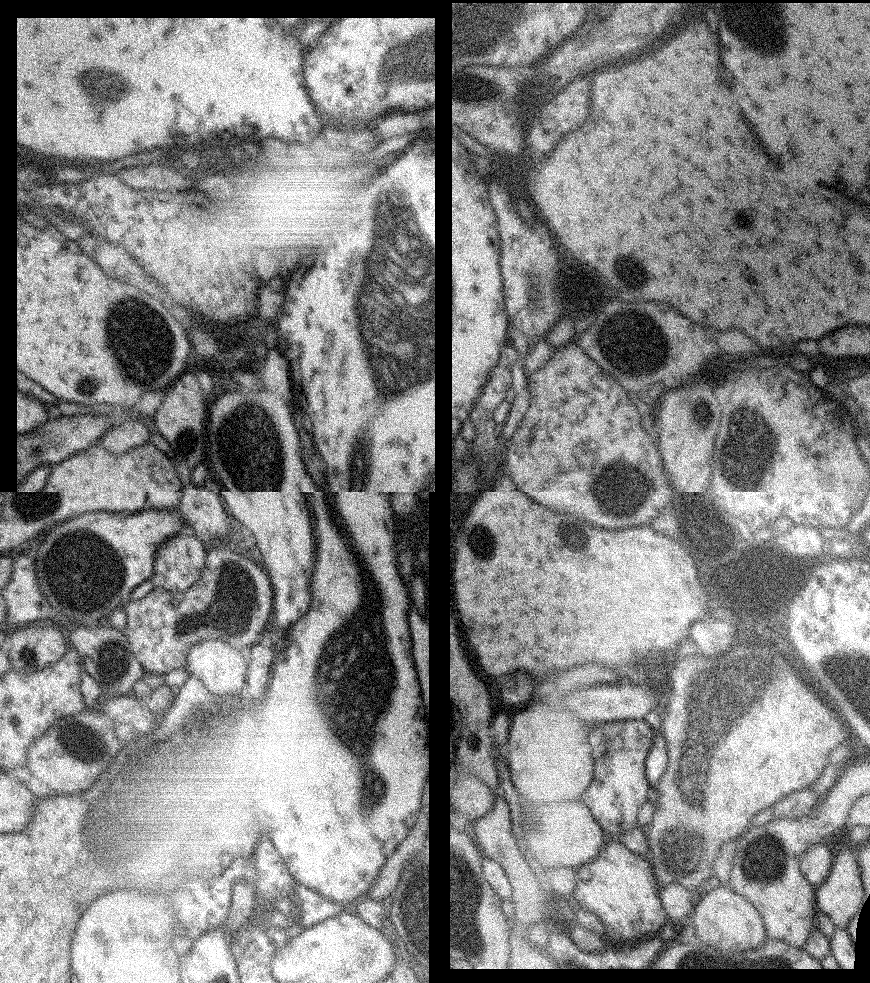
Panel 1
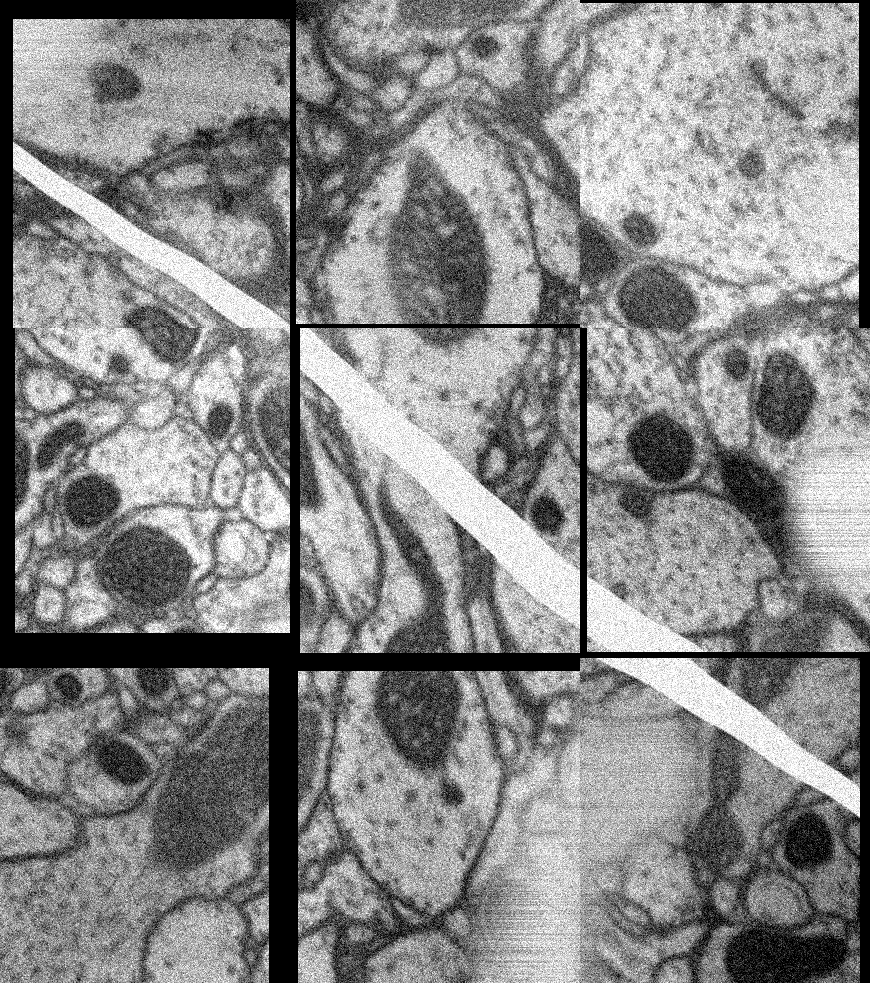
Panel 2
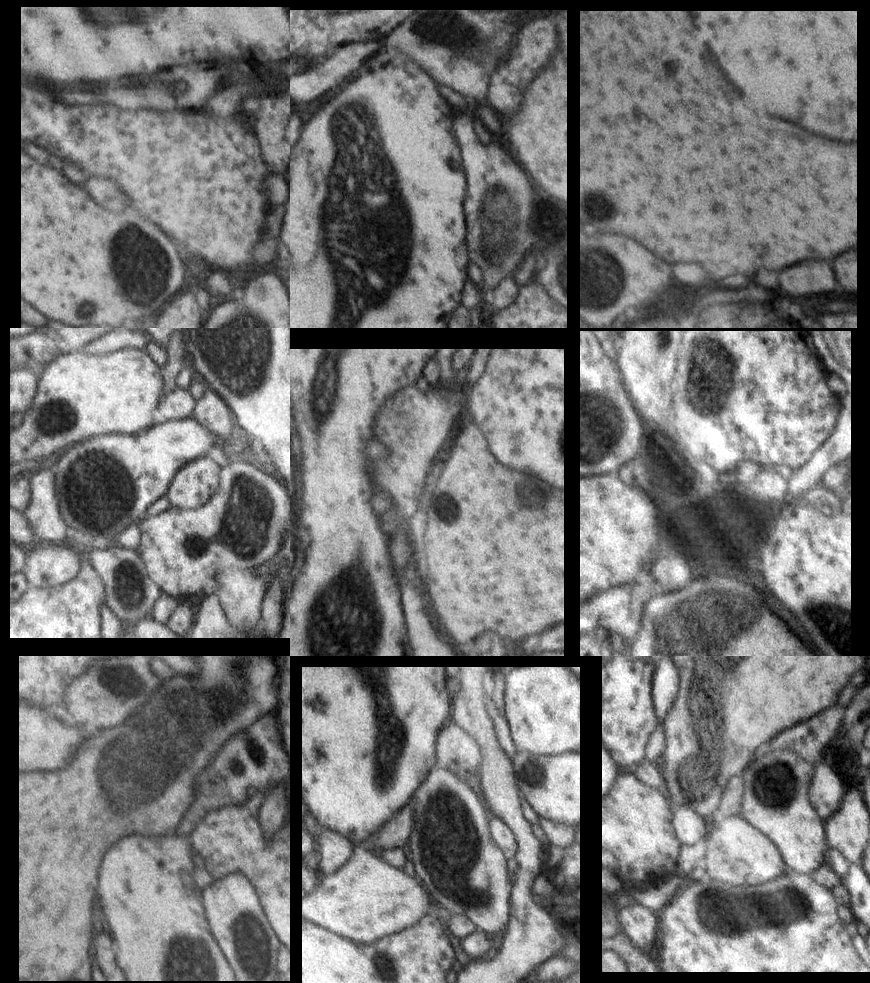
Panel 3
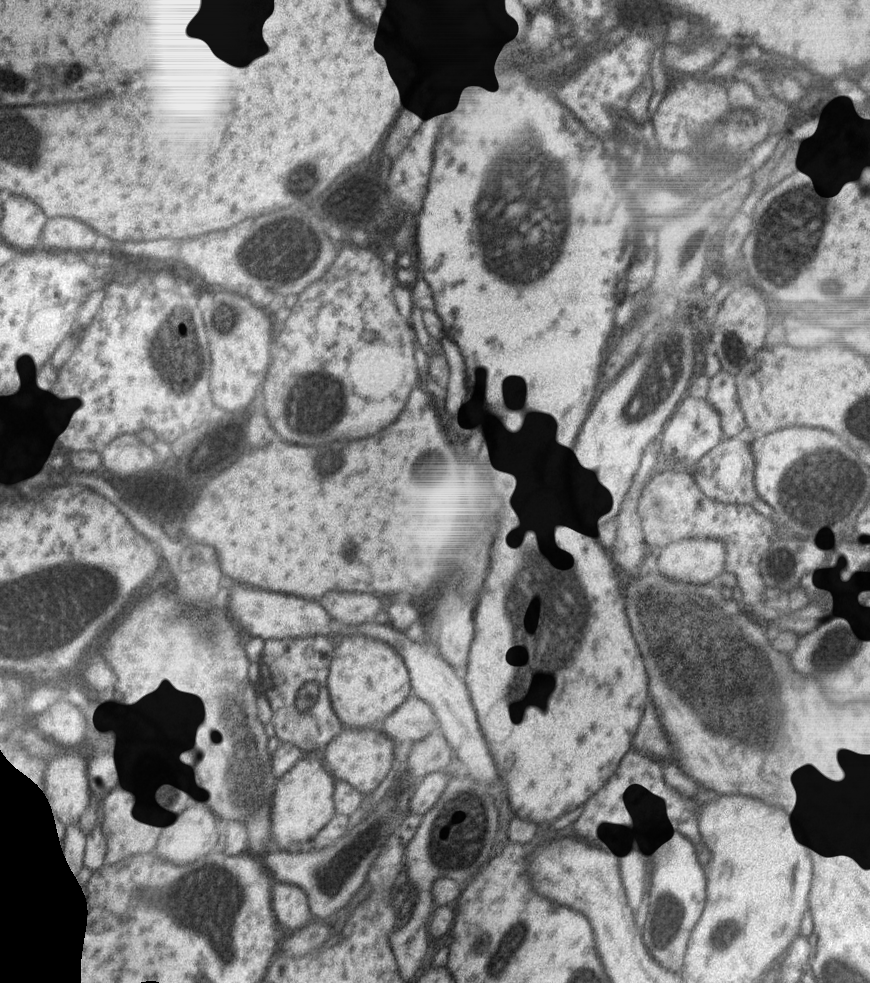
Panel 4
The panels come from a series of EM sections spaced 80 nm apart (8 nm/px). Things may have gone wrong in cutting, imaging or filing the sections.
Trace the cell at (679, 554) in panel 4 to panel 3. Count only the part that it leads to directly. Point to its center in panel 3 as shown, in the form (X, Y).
(241, 594)

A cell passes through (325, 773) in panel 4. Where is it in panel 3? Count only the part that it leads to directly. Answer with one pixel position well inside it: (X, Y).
(634, 822)

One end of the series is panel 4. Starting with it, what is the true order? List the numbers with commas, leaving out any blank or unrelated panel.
4, 2, 1, 3

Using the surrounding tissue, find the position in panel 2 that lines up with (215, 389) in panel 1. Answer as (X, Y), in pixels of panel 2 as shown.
(244, 359)

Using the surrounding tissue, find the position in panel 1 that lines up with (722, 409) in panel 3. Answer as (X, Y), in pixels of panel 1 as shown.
(762, 484)

